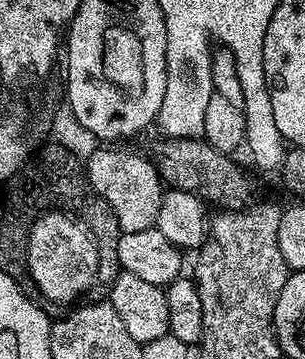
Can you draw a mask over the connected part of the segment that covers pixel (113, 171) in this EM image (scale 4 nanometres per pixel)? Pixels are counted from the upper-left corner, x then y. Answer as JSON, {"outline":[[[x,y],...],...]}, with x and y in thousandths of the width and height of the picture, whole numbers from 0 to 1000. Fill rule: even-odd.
{"outline":[[[328,409],[282,448],[282,490],[302,513],[302,529],[361,577],[374,616],[393,624],[393,649],[479,643],[511,624],[511,604],[531,574],[525,504],[531,485],[508,457],[495,460],[472,437],[446,426],[416,426],[393,409]]]}

